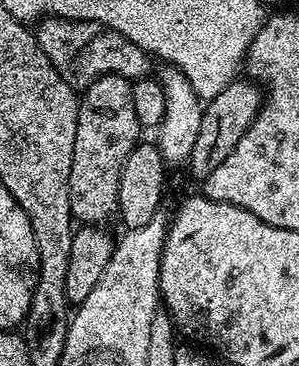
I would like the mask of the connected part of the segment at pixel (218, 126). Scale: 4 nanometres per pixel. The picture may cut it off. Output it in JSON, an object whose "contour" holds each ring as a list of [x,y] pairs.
{"contour":[[[235,79],[231,85],[224,87],[224,91],[220,91],[220,95],[205,102],[200,119],[200,132],[196,135],[196,143],[192,143],[188,162],[188,170],[195,177],[195,182],[205,181],[208,175],[212,175],[212,171],[216,171],[216,167],[220,167],[220,163],[224,163],[224,159],[228,159],[228,155],[232,155],[236,143],[244,139],[244,131],[252,127],[256,115],[262,110],[263,90],[253,80],[242,80]]]}

